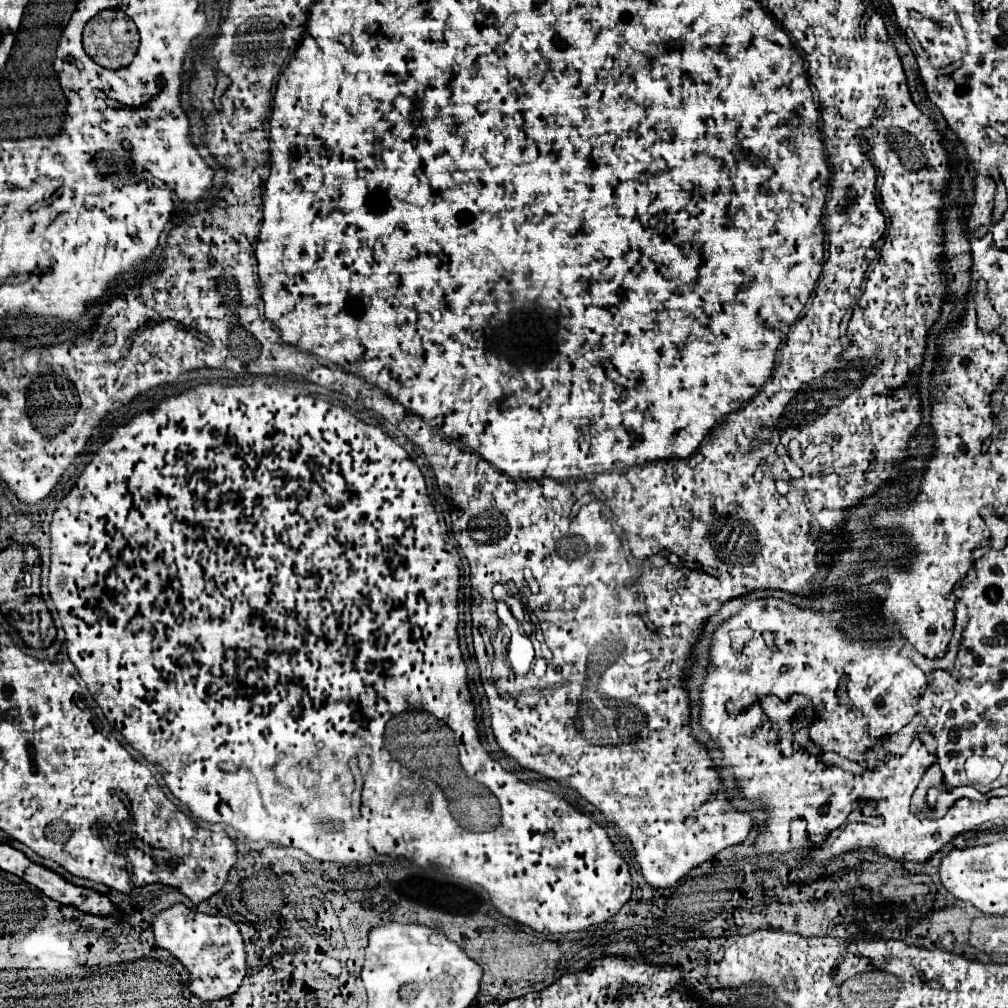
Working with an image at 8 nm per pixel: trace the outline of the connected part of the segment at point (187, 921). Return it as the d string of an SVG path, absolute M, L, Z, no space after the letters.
M173 905L153 921L157 945L167 949L189 971L189 991L201 1001L227 999L241 987L245 977L245 947L237 925L221 915L205 915L185 905Z

